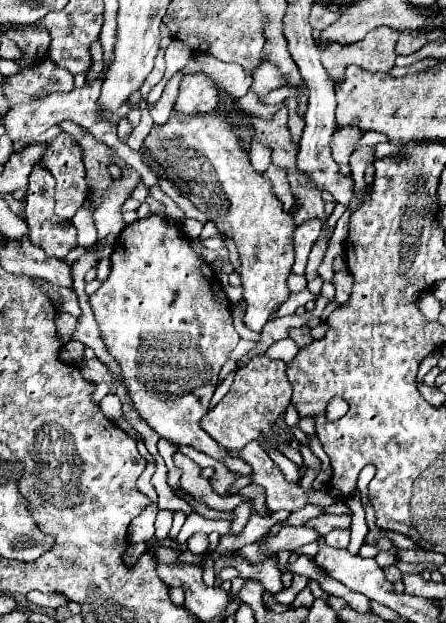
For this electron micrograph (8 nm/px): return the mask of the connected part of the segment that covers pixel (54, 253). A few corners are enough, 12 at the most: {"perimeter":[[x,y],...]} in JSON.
{"perimeter":[[37,165],[24,220],[33,245],[65,259],[77,245],[71,221],[55,217],[55,179]]}

